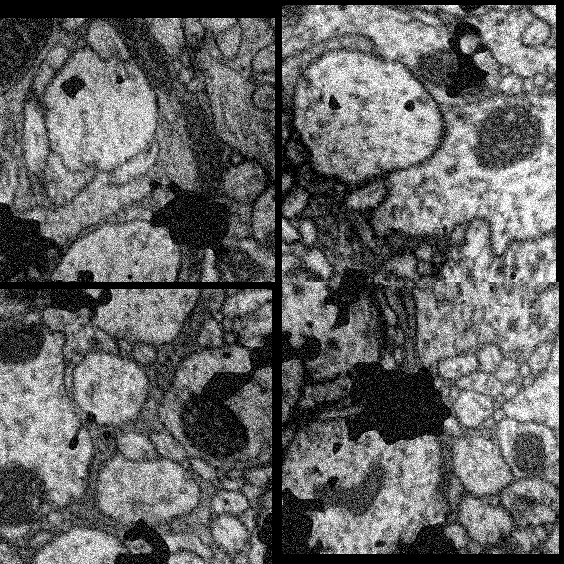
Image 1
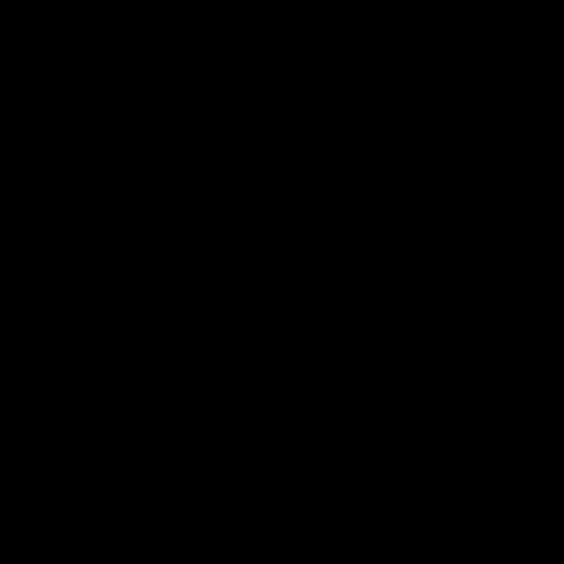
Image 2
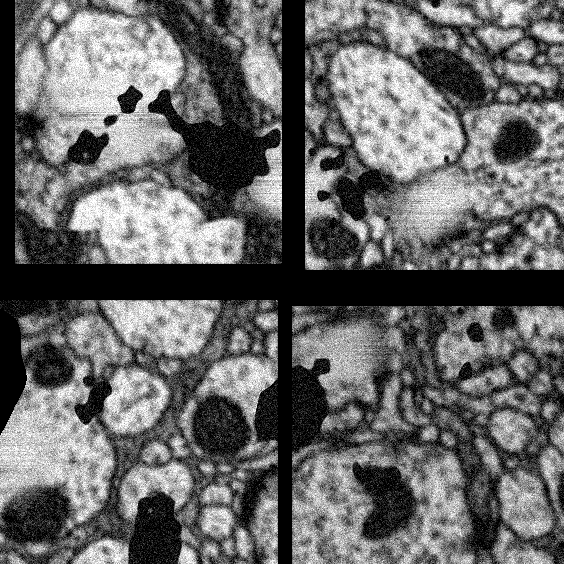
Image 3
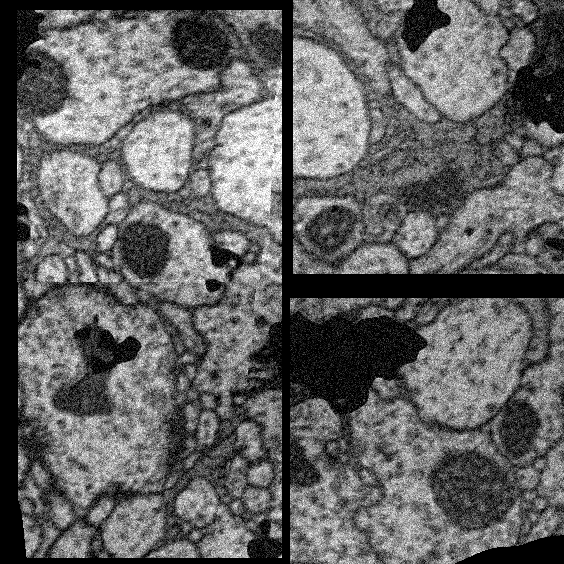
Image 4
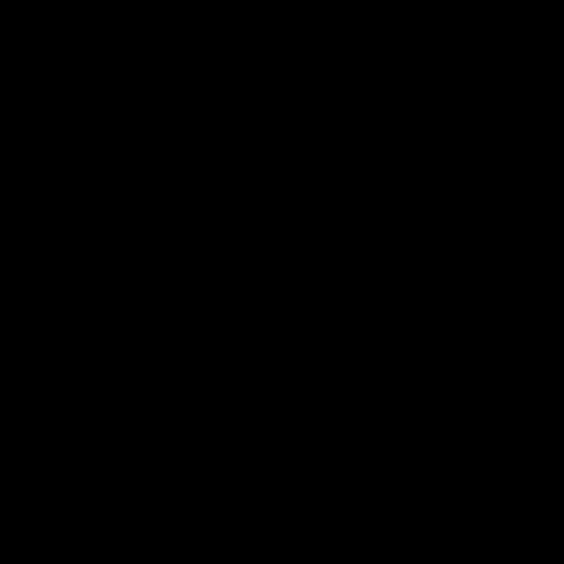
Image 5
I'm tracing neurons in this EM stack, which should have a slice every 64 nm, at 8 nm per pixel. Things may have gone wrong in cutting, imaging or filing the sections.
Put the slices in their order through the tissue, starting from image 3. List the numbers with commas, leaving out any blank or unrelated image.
3, 1, 4

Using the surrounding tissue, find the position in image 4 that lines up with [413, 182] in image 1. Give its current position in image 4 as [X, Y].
[404, 425]

